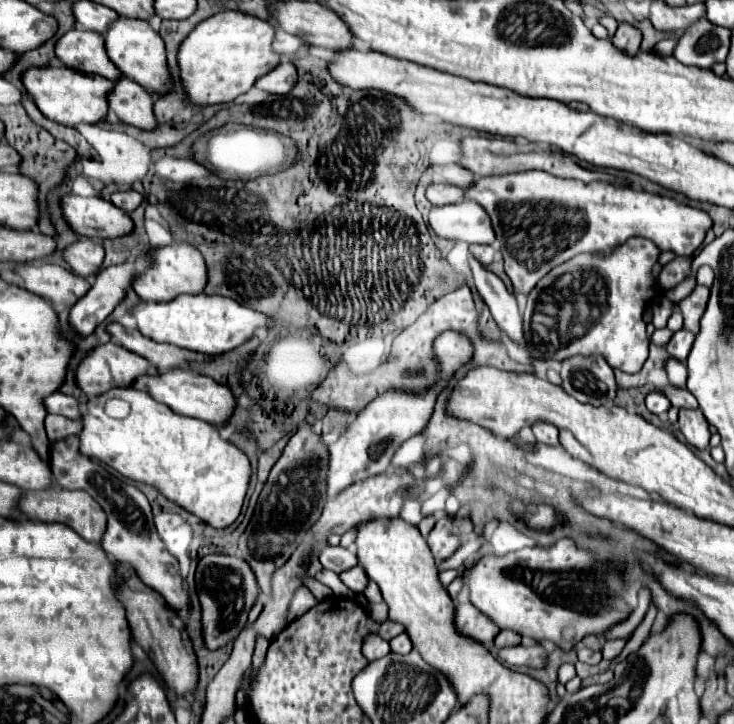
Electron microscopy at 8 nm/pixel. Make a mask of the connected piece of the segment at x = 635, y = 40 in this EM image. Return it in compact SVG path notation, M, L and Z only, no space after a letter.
M619 23L617 33L613 35L613 43L615 43L619 49L627 51L629 55L633 55L633 53L639 51L639 45L641 45L641 31L635 29L635 27L629 25L629 23Z

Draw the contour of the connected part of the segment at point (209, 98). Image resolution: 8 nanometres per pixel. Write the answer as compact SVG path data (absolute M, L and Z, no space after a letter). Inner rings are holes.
M239 11L217 13L199 23L181 43L179 67L181 81L191 103L215 105L235 101L247 93L259 77L275 69L281 55L273 49L275 29L271 23Z

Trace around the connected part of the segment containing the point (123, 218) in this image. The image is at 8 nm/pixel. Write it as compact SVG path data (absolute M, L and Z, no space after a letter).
M75 193L63 199L63 215L79 235L115 239L133 231L131 217L101 197L79 197Z

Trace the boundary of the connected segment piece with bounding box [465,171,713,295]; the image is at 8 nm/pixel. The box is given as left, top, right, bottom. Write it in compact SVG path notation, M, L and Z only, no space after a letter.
M523 171L501 177L477 179L473 187L465 189L465 199L477 201L489 213L497 241L503 245L501 253L505 259L505 273L513 283L515 295L527 295L541 277L545 277L553 267L569 261L571 257L579 253L607 255L613 247L625 243L629 237L645 237L651 239L661 251L673 251L677 255L691 257L701 247L705 233L713 227L709 213L691 205L681 205L669 197L601 181L583 183L573 179L559 179L545 171Z

